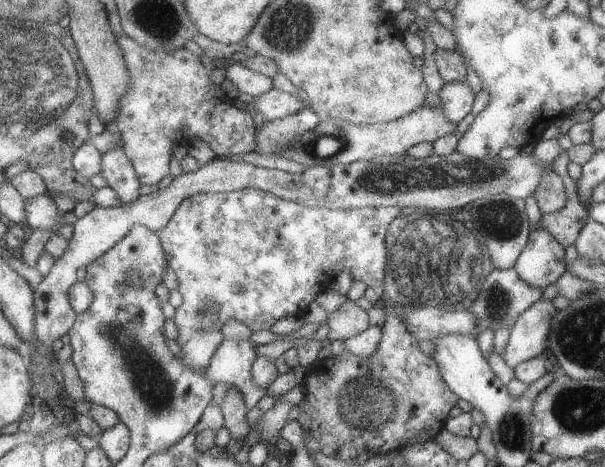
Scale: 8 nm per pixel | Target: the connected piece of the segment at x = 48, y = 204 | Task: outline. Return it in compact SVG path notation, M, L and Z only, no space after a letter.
M47 194L27 199L25 212L26 223L33 229L50 229L61 223L62 211Z

